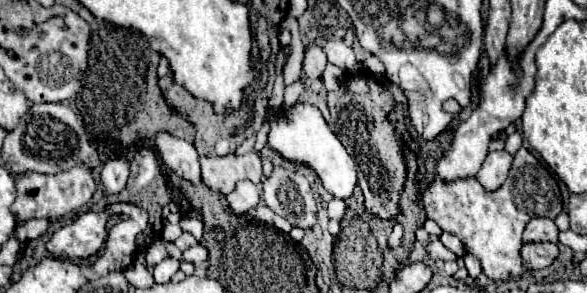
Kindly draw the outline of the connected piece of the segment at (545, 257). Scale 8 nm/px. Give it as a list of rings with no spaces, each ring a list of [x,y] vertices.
[[[532,242],[522,246],[522,260],[528,270],[542,270],[558,256],[558,246],[550,242]]]

